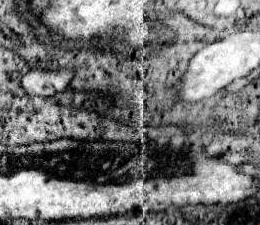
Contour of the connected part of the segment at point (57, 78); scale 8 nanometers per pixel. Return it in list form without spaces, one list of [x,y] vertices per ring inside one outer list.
[[[31,70],[23,76],[23,88],[35,96],[53,96],[69,88],[73,74],[73,70]]]

